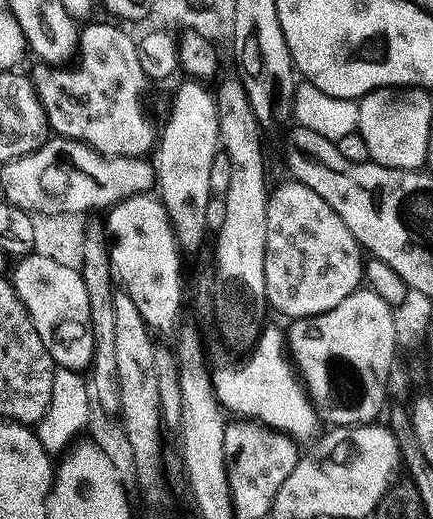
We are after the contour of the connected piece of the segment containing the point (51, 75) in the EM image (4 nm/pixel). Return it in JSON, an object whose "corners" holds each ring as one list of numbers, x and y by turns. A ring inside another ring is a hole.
{"corners":[[86,24,80,30,79,60,72,67,34,64,31,80,37,90,38,99,43,103,43,111,49,120,49,128,58,138,87,145,96,153,100,153,102,157,148,158,158,144,159,129,158,126,153,126,151,118,145,117,145,92,149,89,151,77,144,73,139,61,138,42,131,34,124,33,121,30,124,28,120,24,93,24]]}

